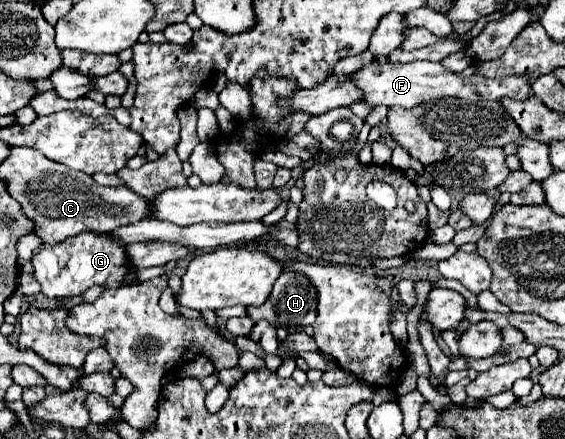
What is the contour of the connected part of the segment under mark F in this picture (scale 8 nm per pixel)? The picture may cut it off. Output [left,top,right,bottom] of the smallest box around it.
[348,62,532,108]

